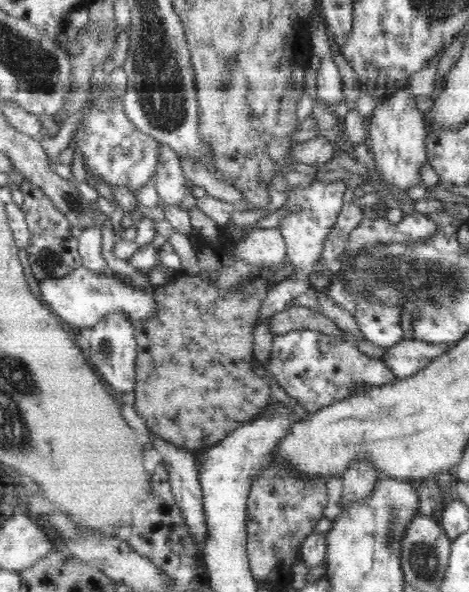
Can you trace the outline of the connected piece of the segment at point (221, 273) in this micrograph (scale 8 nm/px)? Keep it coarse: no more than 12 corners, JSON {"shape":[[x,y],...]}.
{"shape":[[198,236],[195,277],[148,288],[134,408],[193,453],[274,400],[254,361],[294,275]]}

